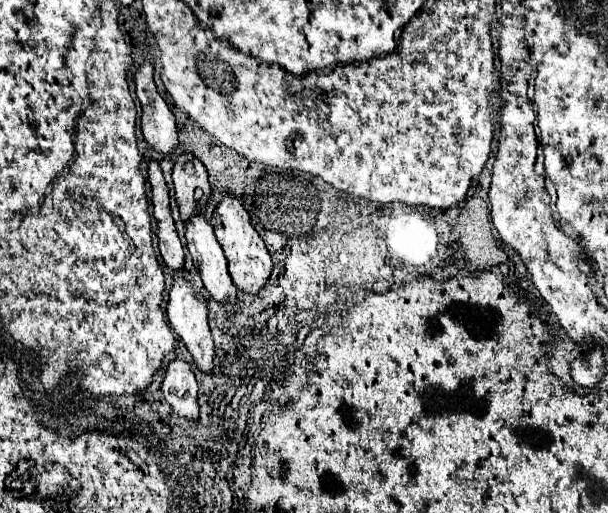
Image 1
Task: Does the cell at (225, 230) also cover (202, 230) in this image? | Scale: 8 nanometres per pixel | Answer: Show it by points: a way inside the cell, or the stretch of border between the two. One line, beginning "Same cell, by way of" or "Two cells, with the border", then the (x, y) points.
Two cells, with the border (209, 221), (212, 227), (214, 227), (218, 243), (220, 243), (224, 250), (228, 262), (228, 271), (237, 289)

